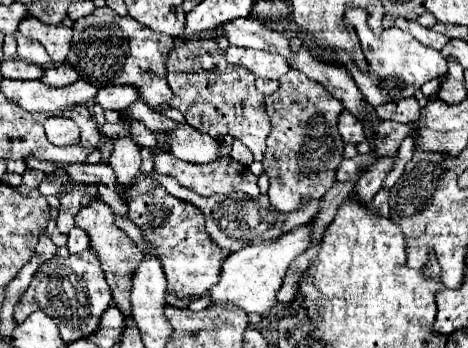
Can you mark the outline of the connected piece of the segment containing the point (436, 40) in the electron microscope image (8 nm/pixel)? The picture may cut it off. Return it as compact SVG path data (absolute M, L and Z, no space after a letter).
M398 18L396 20L396 26L410 32L416 40L420 40L424 46L430 46L434 50L442 50L444 44L448 44L448 36L446 34L440 34L440 32L434 32L430 28L424 28L422 24L416 24L414 20L404 20L404 18Z

